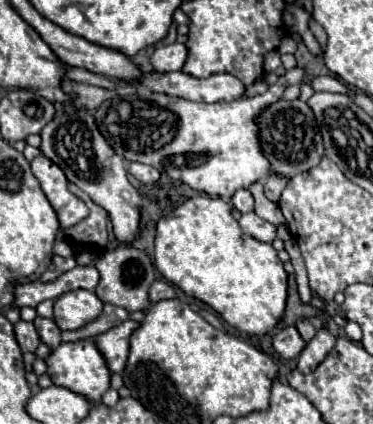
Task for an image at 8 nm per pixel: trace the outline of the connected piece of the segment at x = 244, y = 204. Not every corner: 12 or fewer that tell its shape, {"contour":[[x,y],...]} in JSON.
{"contour":[[237,190],[231,198],[241,214],[253,212],[249,190]]}

